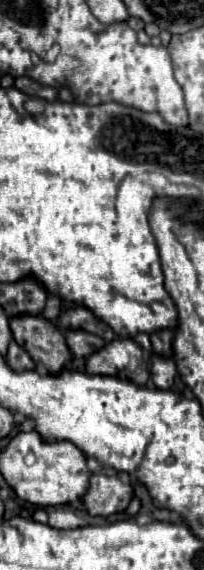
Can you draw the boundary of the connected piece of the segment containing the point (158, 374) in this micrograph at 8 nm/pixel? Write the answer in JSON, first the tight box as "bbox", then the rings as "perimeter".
{"bbox":[152,354,176,390],"perimeter":[[[152,354],[152,382],[156,388],[162,388],[162,390],[168,390],[174,382],[174,376],[176,376],[176,366],[174,366],[174,360],[168,358],[168,356],[158,356],[158,354]]]}

